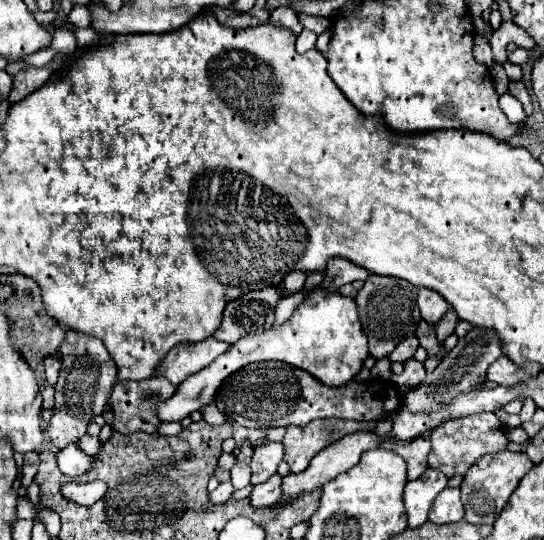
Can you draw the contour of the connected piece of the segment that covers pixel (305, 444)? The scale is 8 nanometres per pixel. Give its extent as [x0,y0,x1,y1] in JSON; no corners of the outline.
[282,418,376,472]

